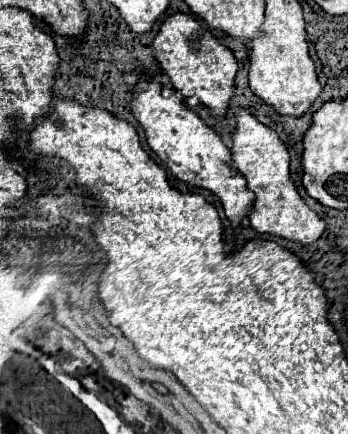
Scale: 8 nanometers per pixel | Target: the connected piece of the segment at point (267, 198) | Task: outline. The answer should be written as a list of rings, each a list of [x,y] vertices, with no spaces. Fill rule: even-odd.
[[[236,111],[236,133],[232,135],[232,161],[234,167],[246,177],[248,189],[254,191],[256,201],[250,213],[250,225],[258,233],[270,233],[302,245],[318,241],[326,223],[302,201],[290,177],[290,155],[274,129],[258,123],[248,111]]]

